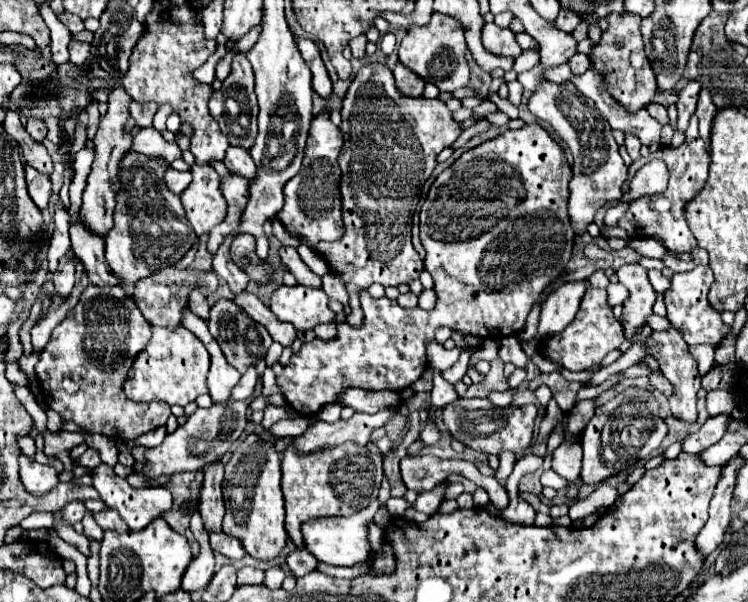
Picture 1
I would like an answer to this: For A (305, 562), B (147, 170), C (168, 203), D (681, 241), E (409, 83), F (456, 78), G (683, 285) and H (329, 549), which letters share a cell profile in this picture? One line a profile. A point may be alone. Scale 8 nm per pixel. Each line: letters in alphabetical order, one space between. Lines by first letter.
A
B C
D
E
F
G
H

